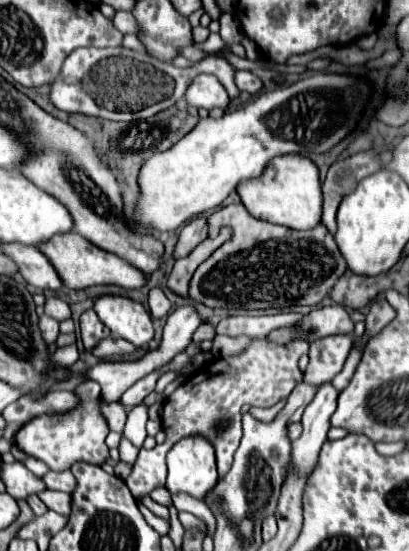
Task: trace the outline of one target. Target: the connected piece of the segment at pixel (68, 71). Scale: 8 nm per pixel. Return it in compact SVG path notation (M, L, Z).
M125 47L75 49L67 55L59 71L59 77L51 83L49 99L57 109L67 113L83 113L111 121L135 121L143 117L147 119L175 105L183 97L193 77L203 71L215 73L215 77L219 77L219 81L231 97L239 95L239 89L235 87L231 75L235 73L235 69L223 57L207 57L199 61L197 67L179 69L171 63L147 57L147 53L131 51Z

